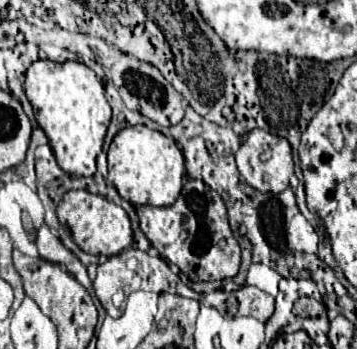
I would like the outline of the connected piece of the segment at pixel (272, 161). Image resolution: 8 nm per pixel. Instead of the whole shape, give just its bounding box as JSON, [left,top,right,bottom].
[237,129,293,193]

